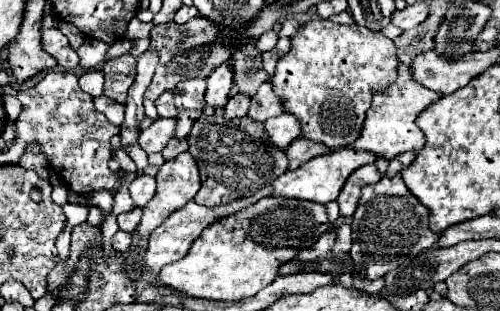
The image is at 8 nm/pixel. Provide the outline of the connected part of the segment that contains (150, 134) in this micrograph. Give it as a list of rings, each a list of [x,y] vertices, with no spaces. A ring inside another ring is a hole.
[[[159,117],[149,129],[141,131],[139,145],[145,153],[161,153],[163,147],[169,143],[169,139],[175,135],[177,121],[175,119],[163,119]]]

